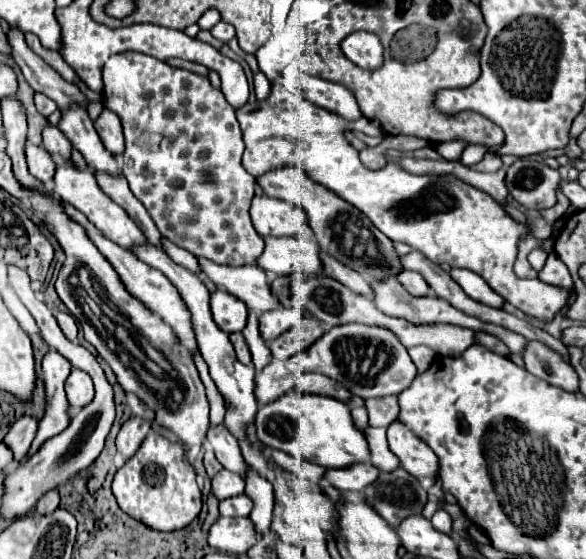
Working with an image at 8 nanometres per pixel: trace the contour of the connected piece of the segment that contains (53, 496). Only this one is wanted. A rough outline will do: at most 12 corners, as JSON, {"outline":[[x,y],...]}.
{"outline":[[48,491],[36,505],[36,513],[48,515],[58,509],[58,491]]}

